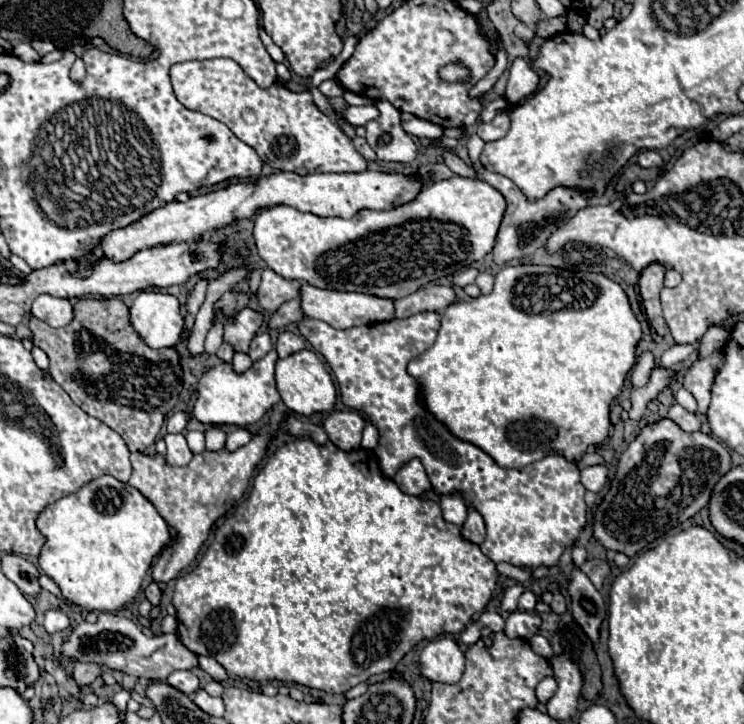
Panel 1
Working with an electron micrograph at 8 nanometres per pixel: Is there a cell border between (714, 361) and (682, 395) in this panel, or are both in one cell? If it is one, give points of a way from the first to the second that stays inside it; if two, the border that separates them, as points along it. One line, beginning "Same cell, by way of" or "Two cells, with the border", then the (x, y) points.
Two cells, with the border (683, 387), (685, 388), (685, 390), (691, 392), (691, 394), (693, 394), (693, 396), (695, 397), (695, 400), (698, 404), (698, 413)

